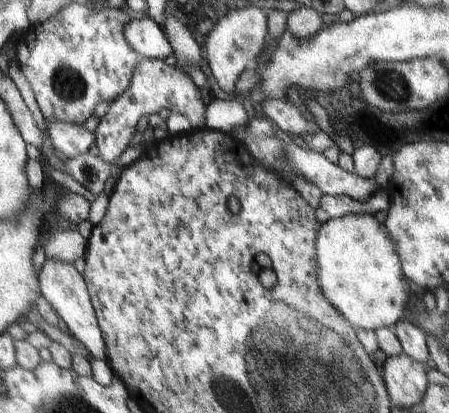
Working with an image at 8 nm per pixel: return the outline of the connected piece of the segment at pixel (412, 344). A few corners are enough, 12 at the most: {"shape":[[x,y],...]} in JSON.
{"shape":[[402,319],[392,327],[403,352],[426,366],[426,334]]}

